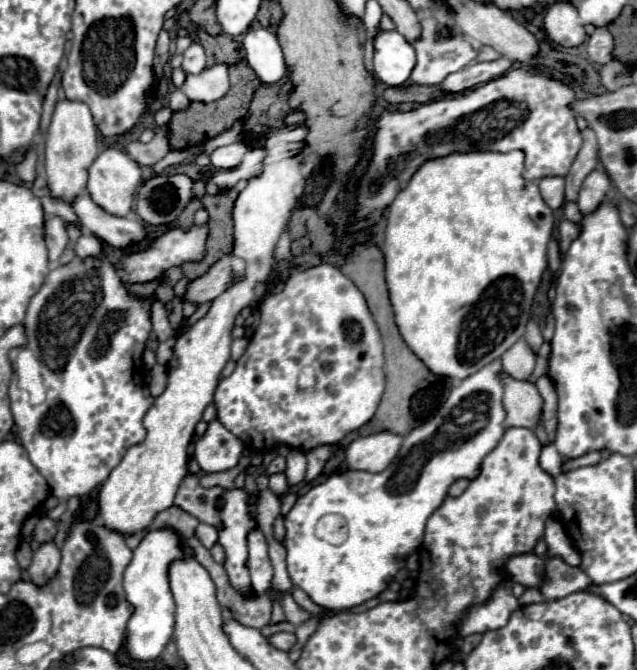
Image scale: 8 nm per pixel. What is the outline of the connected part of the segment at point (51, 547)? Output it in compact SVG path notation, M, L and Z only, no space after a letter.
M54 543L40 545L40 549L34 551L32 565L28 567L30 581L36 587L44 587L56 575L58 565L60 565L60 549Z

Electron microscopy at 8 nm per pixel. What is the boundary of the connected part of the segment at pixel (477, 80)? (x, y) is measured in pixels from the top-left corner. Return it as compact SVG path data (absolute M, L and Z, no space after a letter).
M500 57L498 61L476 61L452 75L448 75L444 79L444 83L440 85L444 91L464 91L464 89L472 89L478 85L484 85L492 79L502 77L506 71L512 69L512 61L506 57Z

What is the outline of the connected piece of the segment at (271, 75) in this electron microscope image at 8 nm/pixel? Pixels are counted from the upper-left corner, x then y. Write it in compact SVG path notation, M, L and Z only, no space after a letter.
M252 27L244 35L246 61L258 75L258 79L266 85L274 85L286 77L286 61L284 53L278 45L274 31L264 27Z

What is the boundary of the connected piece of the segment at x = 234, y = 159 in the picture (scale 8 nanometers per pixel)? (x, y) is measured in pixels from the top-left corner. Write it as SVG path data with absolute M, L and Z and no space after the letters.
M232 143L226 147L218 147L212 151L210 161L212 165L218 165L222 169L234 169L236 165L242 163L242 157L246 153L246 145L244 143Z

